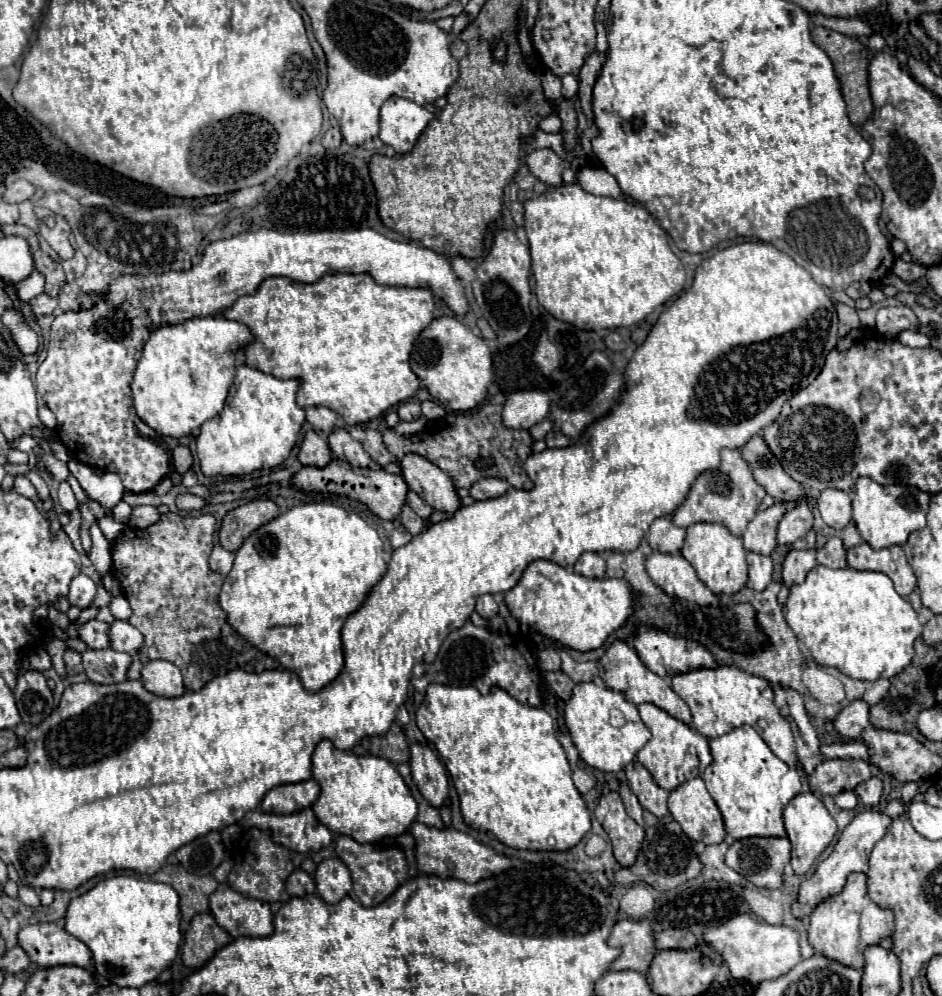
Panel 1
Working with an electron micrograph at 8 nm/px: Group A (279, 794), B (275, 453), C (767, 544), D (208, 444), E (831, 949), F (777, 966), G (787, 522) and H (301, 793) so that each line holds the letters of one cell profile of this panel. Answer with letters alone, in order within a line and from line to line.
A H
B D
C
E
F
G

